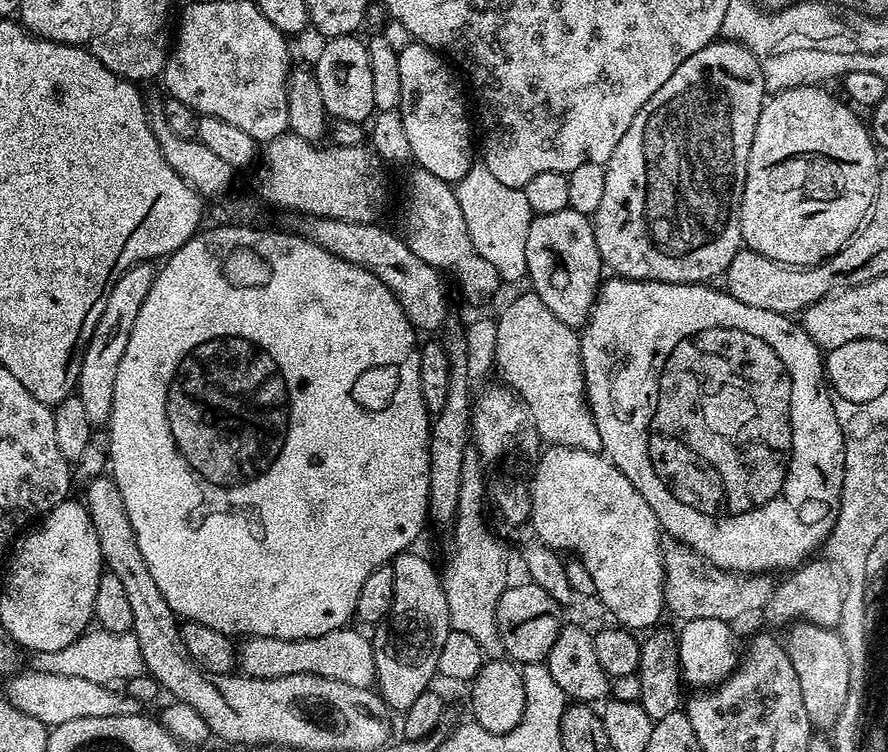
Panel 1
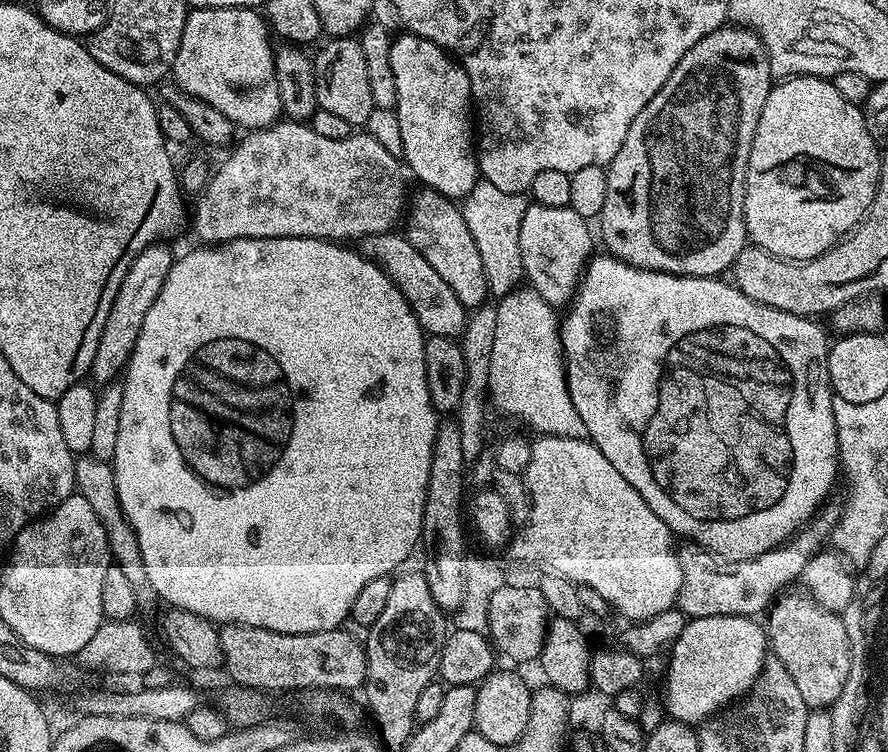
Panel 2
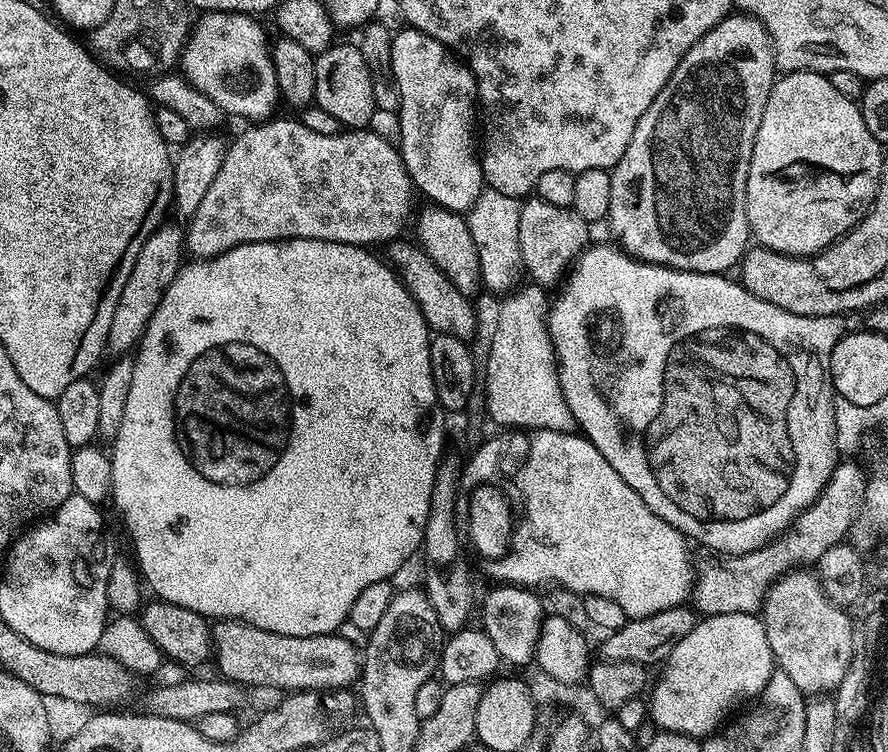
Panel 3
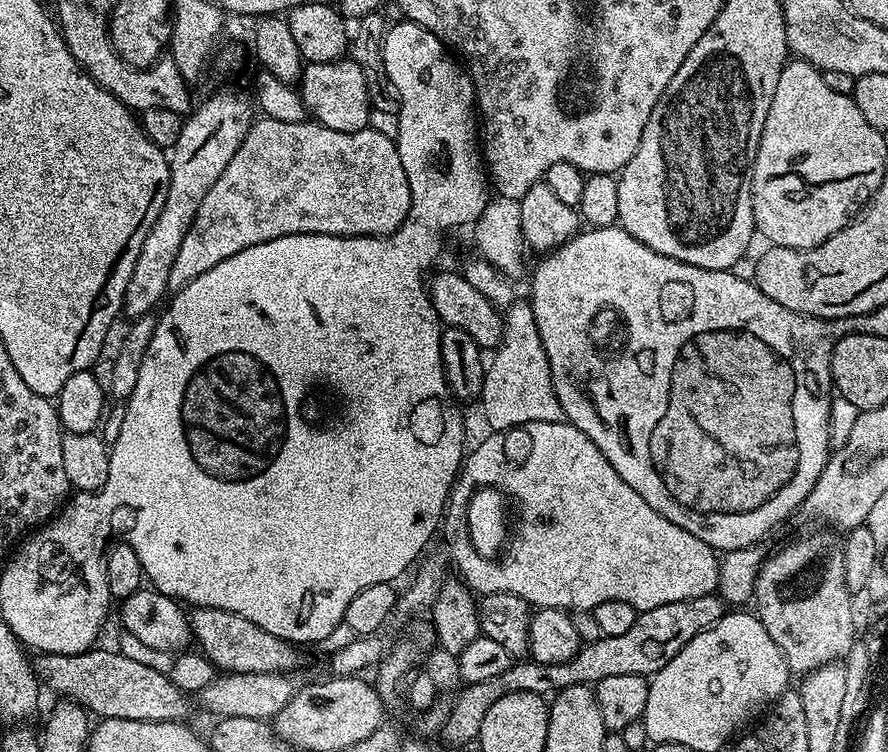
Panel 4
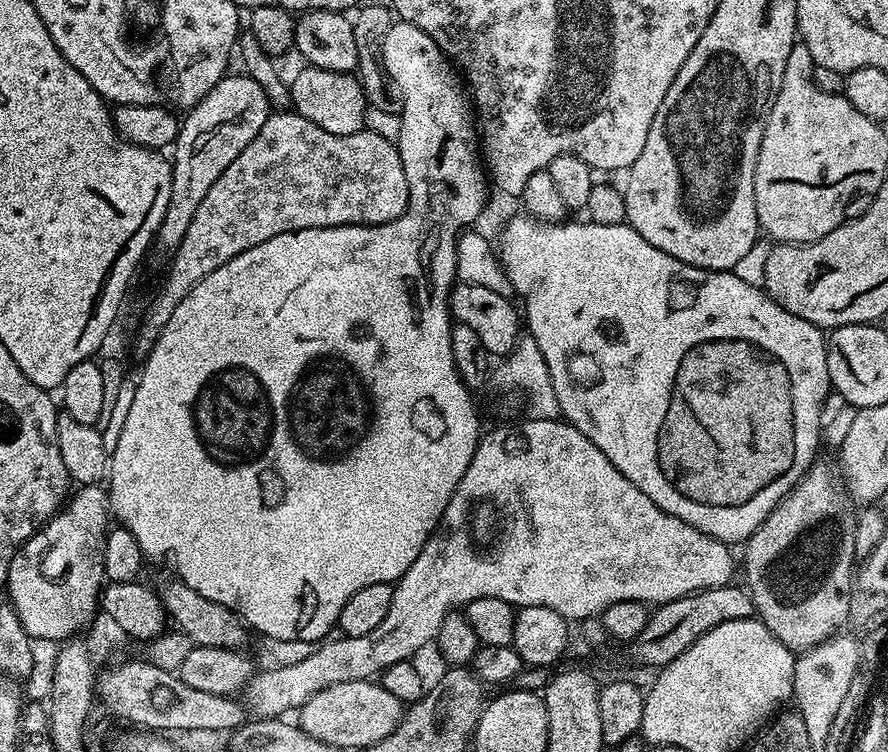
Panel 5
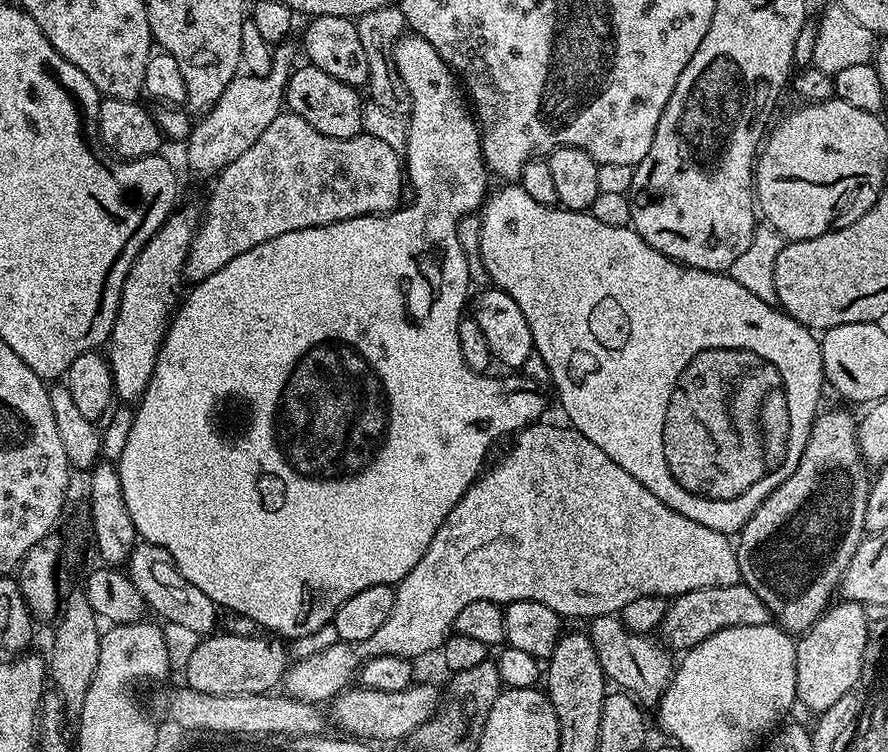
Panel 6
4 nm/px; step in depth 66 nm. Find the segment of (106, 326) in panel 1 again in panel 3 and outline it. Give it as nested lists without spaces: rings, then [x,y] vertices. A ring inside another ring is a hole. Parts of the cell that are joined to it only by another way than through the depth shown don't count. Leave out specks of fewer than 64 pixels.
[[[171,218],[165,219],[142,242],[142,250],[138,250],[138,258],[134,258],[134,266],[130,270],[130,278],[126,278],[126,286],[122,286],[122,294],[118,294],[118,306],[114,306],[114,319],[110,321],[108,348],[116,354],[129,353],[143,336],[154,310],[162,302],[170,282],[180,273],[186,260],[184,238],[186,228],[183,223],[175,224]]]

